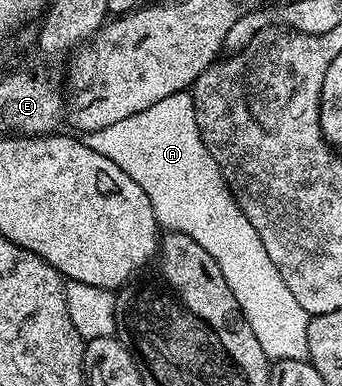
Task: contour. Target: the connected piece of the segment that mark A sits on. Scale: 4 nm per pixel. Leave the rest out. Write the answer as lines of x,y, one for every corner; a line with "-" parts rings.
189,90
172,93
172,97
164,97
148,109
116,121
116,125
85,132
84,141
88,149
96,149
100,157
120,165
148,193
159,228
192,237
220,265
236,305
240,305
252,333
256,333
256,341
260,341
260,349
271,361
309,360
308,325
312,316
300,309
300,301
284,285
284,277
272,265
272,257
268,257
268,249
264,249
252,221
238,208
216,157
202,140

